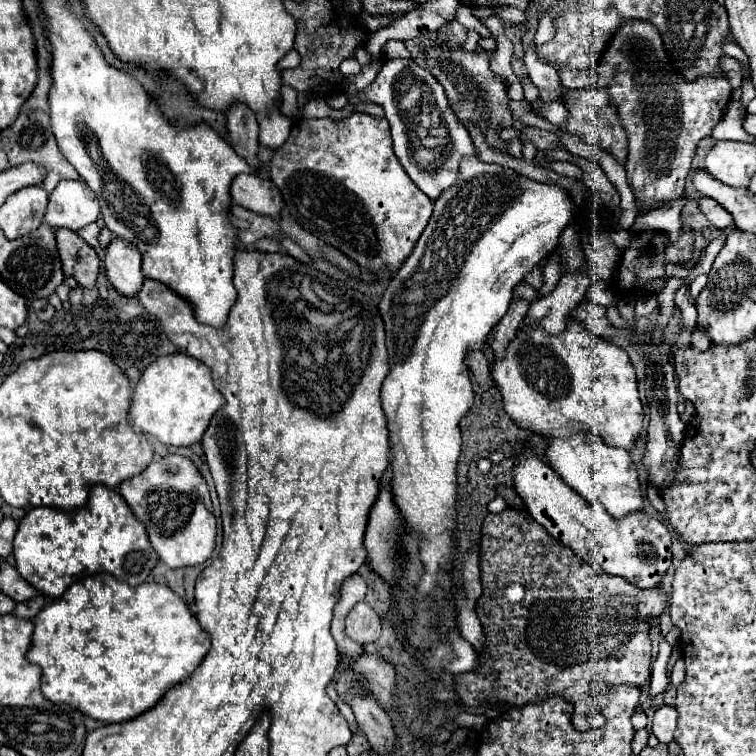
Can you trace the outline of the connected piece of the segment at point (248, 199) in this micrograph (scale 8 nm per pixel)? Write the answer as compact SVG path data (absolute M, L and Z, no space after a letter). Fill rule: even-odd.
M237 175L231 183L231 199L233 203L259 215L277 217L283 209L281 193L271 179L261 175Z

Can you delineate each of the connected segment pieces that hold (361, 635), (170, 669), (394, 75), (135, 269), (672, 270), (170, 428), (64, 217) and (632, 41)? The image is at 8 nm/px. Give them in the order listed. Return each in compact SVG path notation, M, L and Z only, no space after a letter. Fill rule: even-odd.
M361 601L347 615L345 631L353 641L361 645L369 645L375 643L381 635L381 619L365 601Z
M97 573L97 575L91 575L83 581L77 581L73 583L73 587L69 587L69 591L65 591L65 595L57 597L55 601L51 601L49 605L45 605L37 617L33 619L35 623L35 633L33 633L33 645L31 645L31 651L27 653L27 661L29 663L35 663L41 667L41 693L53 701L53 703L67 703L71 705L73 709L77 711L83 711L83 715L87 717L93 717L97 721L105 721L105 723L119 723L119 721L129 721L137 715L141 715L143 711L151 709L163 695L165 691L177 683L179 679L187 679L191 675L191 671L197 667L197 663L203 661L205 653L209 651L209 635L205 635L205 631L199 627L197 619L191 615L191 611L187 609L187 605L181 601L179 595L175 595L167 585L161 585L161 583L141 583L141 585L127 585L123 581L117 581L113 579L113 575L103 575L103 573Z
M385 59L375 83L367 87L367 91L348 97L348 102L379 103L385 109L385 119L391 125L395 155L411 181L429 199L437 199L437 195L457 181L461 159L469 155L479 159L469 131L451 111L441 83L413 59Z
M113 239L105 255L107 277L121 295L137 295L145 281L141 271L141 253L137 247L123 239Z
M703 251L703 253L699 255L699 259L697 259L697 263L695 263L693 267L684 268L684 267L680 267L675 264L669 263L665 267L665 272L668 277L686 278L691 273L691 271L693 271L693 269L695 269L695 267L697 267L697 265L701 263L701 259L703 259L703 257L705 257L705 251Z
M171 353L157 357L139 377L129 419L135 429L159 439L165 445L189 447L201 441L213 413L225 403L223 395L215 389L211 369L205 363L191 359L185 353Z
M61 181L49 195L49 205L43 223L49 227L81 229L95 223L101 215L97 195L83 181Z
M629 19L615 31L593 71L553 67L567 89L595 87L609 93L629 137L625 169L639 211L669 205L685 195L685 179L691 171L695 147L713 131L729 105L733 87L727 75L703 75L693 81L681 79L681 73L673 69L657 27L641 19Z

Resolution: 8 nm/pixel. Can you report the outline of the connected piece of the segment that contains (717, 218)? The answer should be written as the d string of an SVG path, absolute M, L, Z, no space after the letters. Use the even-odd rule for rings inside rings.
M701 197L701 199L699 199L699 209L703 211L703 215L705 215L715 227L725 229L725 227L733 225L733 217L729 215L729 211L725 211L721 205L717 205L717 203L715 203L713 199L709 199L709 197Z

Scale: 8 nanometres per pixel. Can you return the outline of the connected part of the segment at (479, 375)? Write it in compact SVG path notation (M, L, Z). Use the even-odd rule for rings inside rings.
M475 351L473 355L469 353L467 355L467 365L471 367L471 371L473 371L473 375L475 375L475 379L477 379L479 387L483 391L493 389L493 379L491 379L491 373L489 373L489 363L487 363L487 359L485 359L485 355L481 351Z

